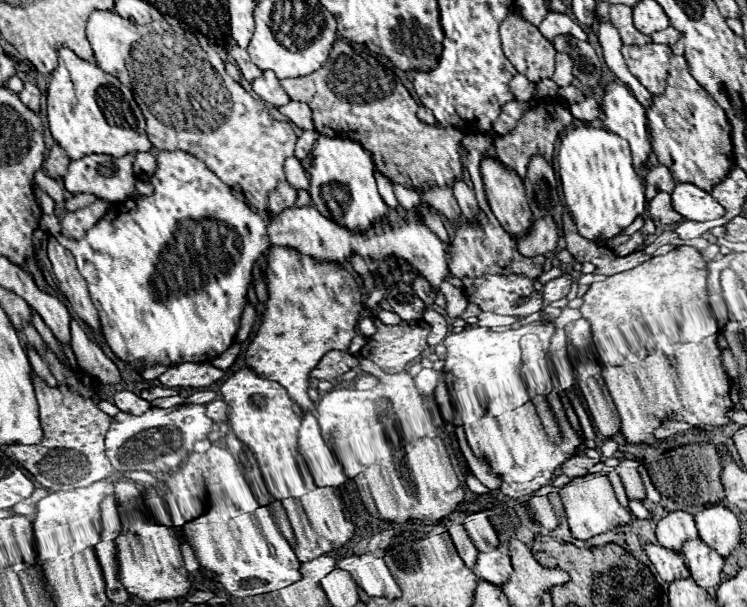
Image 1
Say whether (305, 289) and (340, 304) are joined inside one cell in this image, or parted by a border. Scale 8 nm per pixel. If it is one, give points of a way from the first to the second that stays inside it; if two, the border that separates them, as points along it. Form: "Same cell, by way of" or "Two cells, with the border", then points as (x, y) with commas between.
Same cell, by way of (330, 314)

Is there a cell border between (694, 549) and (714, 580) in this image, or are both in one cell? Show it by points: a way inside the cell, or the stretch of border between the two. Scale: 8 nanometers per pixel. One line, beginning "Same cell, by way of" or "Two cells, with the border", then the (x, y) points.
Same cell, by way of (695, 565), (714, 572)

